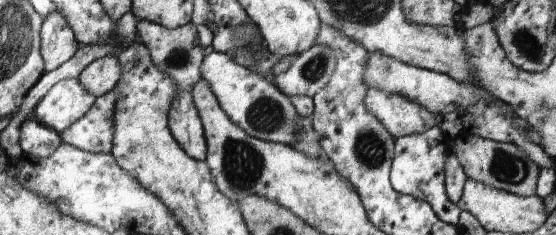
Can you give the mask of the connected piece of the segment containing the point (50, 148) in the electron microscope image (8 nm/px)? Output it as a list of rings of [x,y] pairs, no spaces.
[[[34,118],[26,120],[20,130],[20,146],[27,156],[51,156],[62,143],[59,134]]]

